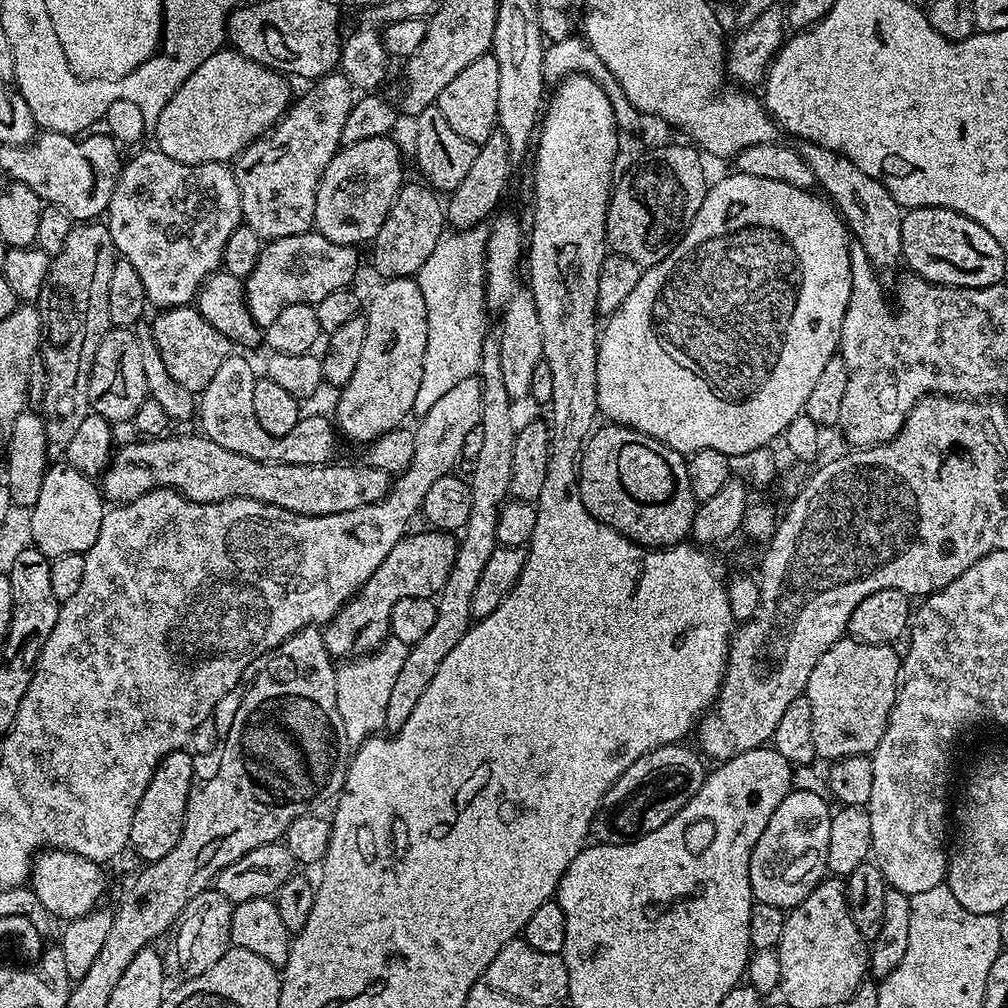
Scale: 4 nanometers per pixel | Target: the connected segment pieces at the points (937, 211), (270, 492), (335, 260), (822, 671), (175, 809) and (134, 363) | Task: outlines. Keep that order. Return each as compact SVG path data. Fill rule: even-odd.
M909 208L899 223L900 256L911 275L951 288L985 288L1005 279L1006 254L978 222L945 208Z
M203 434L172 435L137 438L130 445L117 447L102 472L102 495L105 501L113 505L129 504L134 498L156 488L172 488L181 492L187 500L203 504L241 496L273 504L294 514L325 516L342 514L346 510L358 510L362 506L378 502L390 487L389 474L365 462L267 464L224 450Z
M309 230L302 234L267 241L261 247L260 256L256 259L252 273L242 284L244 298L254 322L262 330L266 329L270 326L270 322L274 322L274 318L278 318L278 314L282 314L282 310L286 310L286 306L295 304L315 306L318 302L322 302L322 298L326 298L326 294L334 294L334 290L339 288L348 288L356 276L356 267L360 264L360 256L356 252L359 251L353 245L330 242L330 238L326 238L320 230Z
M841 638L828 647L826 652L822 654L822 658L818 658L814 670L810 670L808 684L804 687L802 694L808 700L808 705L810 706L810 734L814 742L814 750L821 761L824 759L824 762L831 762L841 760L847 756L868 756L878 746L878 742L882 738L882 734L888 725L888 714L892 709L894 698L896 697L896 674L900 669L900 656L897 653L892 653L892 650L886 644L863 644L860 640Z
M184 750L171 752L169 756L162 758L134 810L134 822L130 826L128 843L131 851L134 850L141 856L141 861L151 862L166 858L166 854L170 854L170 850L174 850L178 842L194 775L194 760L186 753Z
M109 327L98 342L97 353L94 354L93 365L90 366L88 396L89 406L95 415L106 418L109 422L116 420L131 420L132 415L142 406L144 400L149 399L146 390L146 377L142 371L142 354L137 333L131 327Z

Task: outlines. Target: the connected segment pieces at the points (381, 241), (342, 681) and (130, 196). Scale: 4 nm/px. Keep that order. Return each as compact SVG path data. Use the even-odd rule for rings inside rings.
M405 183L394 198L378 234L370 242L372 268L384 280L397 280L403 276L415 277L422 262L430 258L431 251L446 232L446 208L441 197L427 183Z
M391 636L373 652L341 663L336 668L335 706L337 719L345 745L359 747L369 736L377 733L384 725L386 703L392 683L408 654L409 645Z
M159 150L140 152L125 163L116 179L108 203L106 227L115 251L133 267L144 291L144 299L153 309L182 308L195 301L207 276L223 263L224 246L230 234L241 227L240 195L232 169L227 163L187 164Z

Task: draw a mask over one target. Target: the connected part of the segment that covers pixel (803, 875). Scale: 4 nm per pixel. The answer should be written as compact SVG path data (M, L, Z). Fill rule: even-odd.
M789 791L788 796L778 802L774 814L770 814L770 822L766 822L766 830L762 830L748 859L748 881L755 903L791 910L816 888L822 876L820 868L822 872L825 867L824 850L830 832L830 807L820 797L818 792Z

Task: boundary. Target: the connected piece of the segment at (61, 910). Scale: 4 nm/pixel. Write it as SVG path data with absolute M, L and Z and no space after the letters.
M44 848L32 861L30 887L42 902L49 917L67 922L84 916L97 907L100 895L104 892L104 872L99 863L82 858L82 854L67 852L61 848Z

